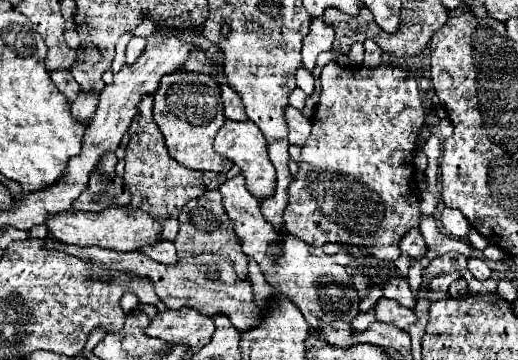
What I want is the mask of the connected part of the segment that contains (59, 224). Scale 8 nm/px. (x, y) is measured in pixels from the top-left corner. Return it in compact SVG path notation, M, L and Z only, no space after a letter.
M108 207L100 213L86 213L86 211L60 211L54 215L48 215L44 225L48 227L48 233L58 239L60 243L78 245L78 247L90 247L98 245L102 249L112 249L120 253L128 251L140 251L146 245L154 245L160 241L162 235L162 223L148 215L146 211L138 207Z

